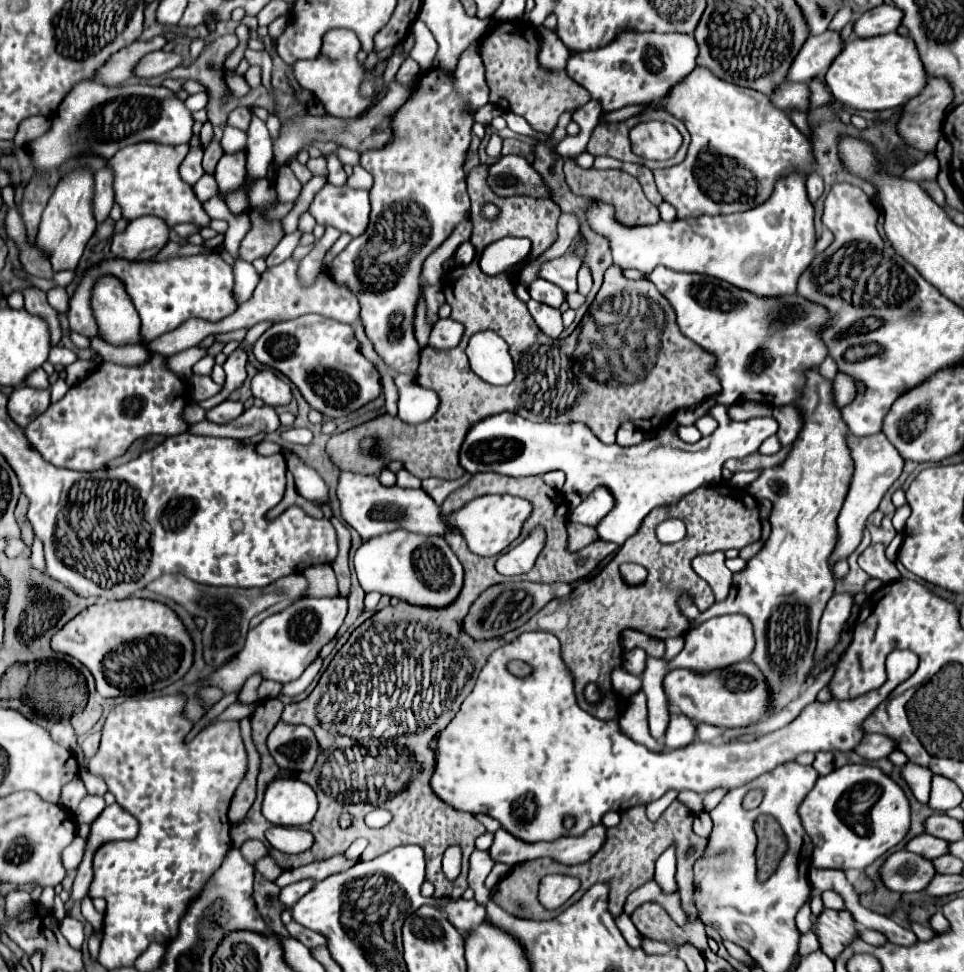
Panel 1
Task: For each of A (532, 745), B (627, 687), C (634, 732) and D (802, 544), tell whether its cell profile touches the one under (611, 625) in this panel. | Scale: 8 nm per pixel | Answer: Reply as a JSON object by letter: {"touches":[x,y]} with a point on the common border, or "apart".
{"A":{"touches":[560,650]},"B":{"touches":[613,685]},"C":{"touches":[621,713]},"D":{"touches":[705,609]}}

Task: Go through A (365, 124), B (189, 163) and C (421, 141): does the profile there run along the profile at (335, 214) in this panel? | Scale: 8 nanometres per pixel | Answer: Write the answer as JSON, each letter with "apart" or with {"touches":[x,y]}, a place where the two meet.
{"A":"apart","B":"apart","C":{"touches":[369,216]}}

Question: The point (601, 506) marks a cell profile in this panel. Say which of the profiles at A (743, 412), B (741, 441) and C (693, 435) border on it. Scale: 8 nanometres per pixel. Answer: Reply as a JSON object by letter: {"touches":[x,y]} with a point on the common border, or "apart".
{"A":"apart","B":{"touches":[611,492]},"C":"apart"}

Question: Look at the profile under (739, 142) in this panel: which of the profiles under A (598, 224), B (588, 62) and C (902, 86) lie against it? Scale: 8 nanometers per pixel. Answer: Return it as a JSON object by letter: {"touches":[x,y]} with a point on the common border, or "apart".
{"A":{"touches":[744,210]},"B":{"touches":[673,85]},"C":"apart"}

